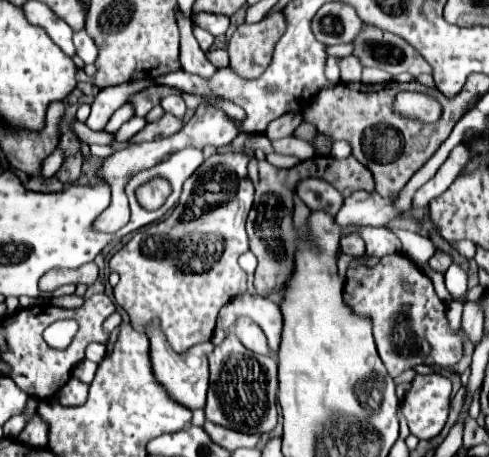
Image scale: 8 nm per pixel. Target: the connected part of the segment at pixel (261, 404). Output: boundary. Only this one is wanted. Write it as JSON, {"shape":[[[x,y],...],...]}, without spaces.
{"shape":[[[234,333],[208,353],[210,389],[206,401],[206,419],[242,433],[270,433],[276,425],[276,359],[248,351]]]}

